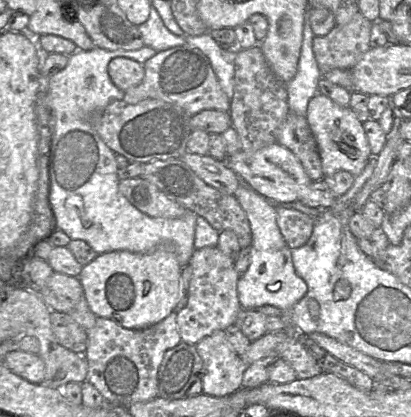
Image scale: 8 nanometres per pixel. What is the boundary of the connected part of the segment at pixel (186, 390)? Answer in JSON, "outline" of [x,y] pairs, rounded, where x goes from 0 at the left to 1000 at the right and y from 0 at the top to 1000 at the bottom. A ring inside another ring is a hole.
{"outline":[[[450,820],[401,844],[382,894],[384,952],[421,959],[494,940],[494,866],[477,830]]]}

